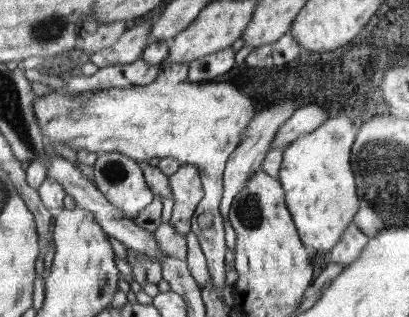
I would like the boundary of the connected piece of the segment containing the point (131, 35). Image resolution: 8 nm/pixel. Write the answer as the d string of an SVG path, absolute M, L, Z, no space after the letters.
M142 21L120 36L118 41L111 47L98 47L90 56L90 61L103 68L116 64L129 64L143 55L145 47L149 44L149 35L152 31L152 21Z

